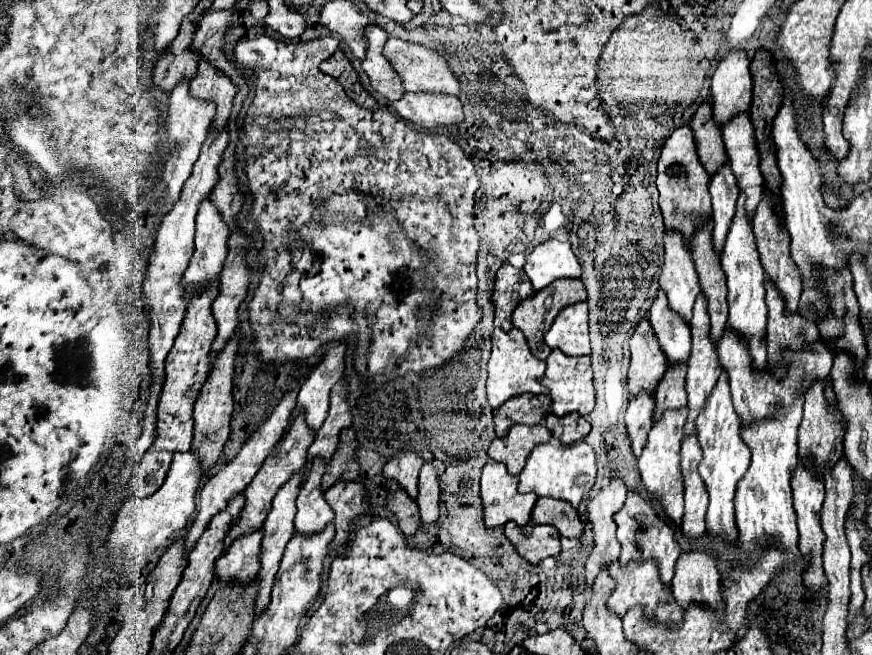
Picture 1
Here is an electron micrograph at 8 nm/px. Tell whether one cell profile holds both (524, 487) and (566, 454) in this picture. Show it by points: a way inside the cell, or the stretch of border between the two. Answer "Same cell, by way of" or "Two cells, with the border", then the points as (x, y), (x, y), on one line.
Same cell, by way of (541, 479), (560, 463)

